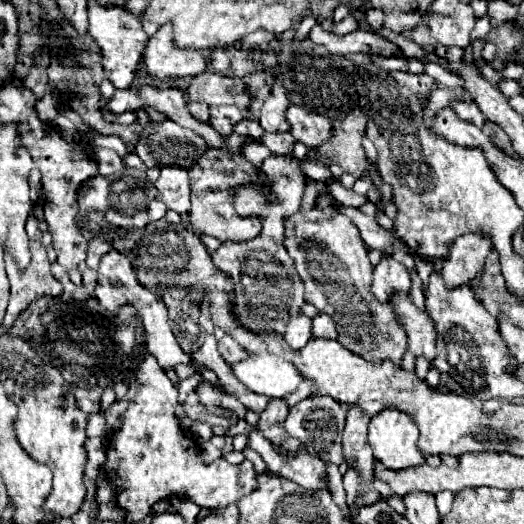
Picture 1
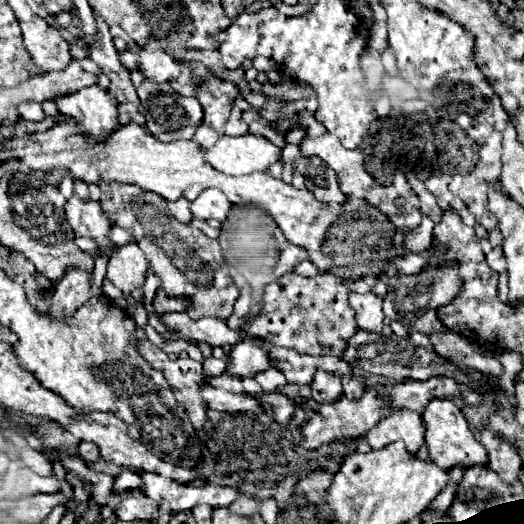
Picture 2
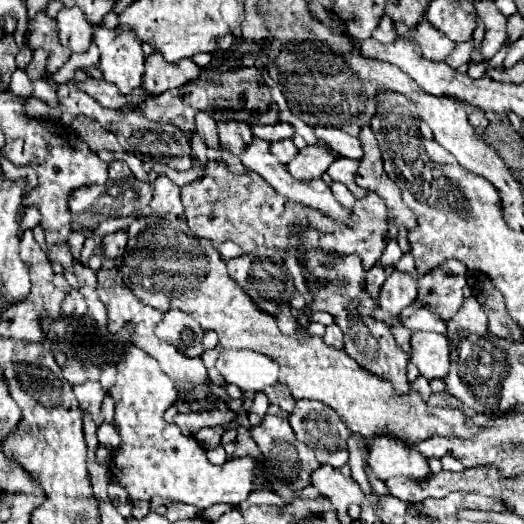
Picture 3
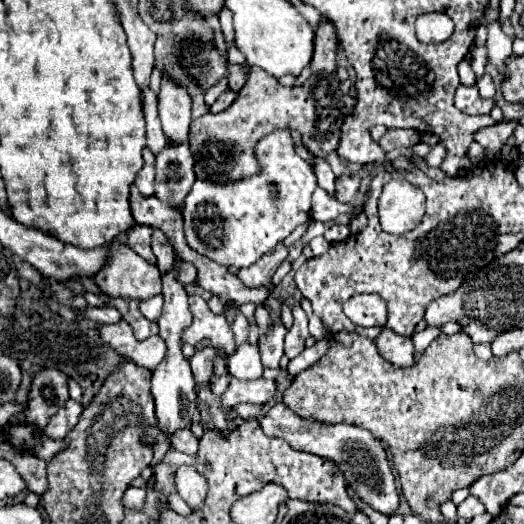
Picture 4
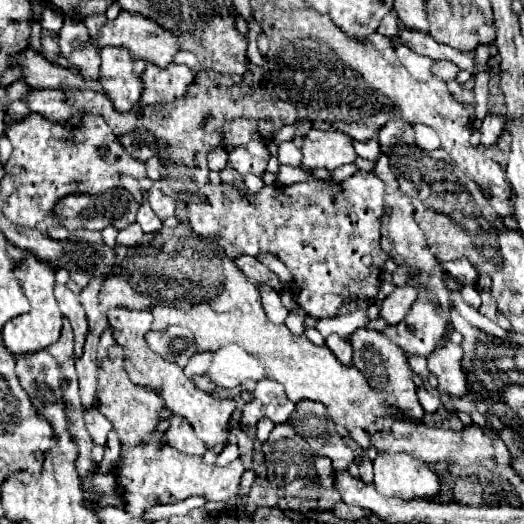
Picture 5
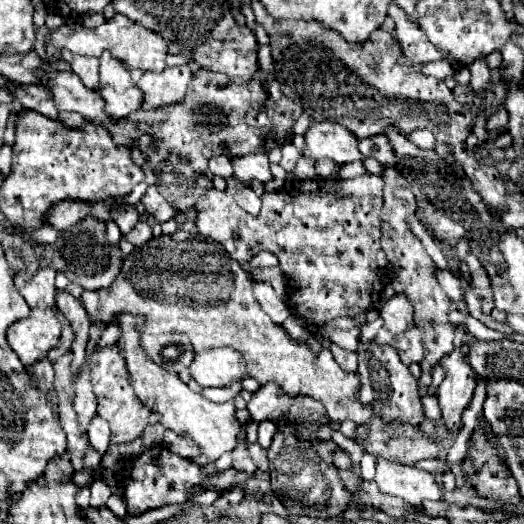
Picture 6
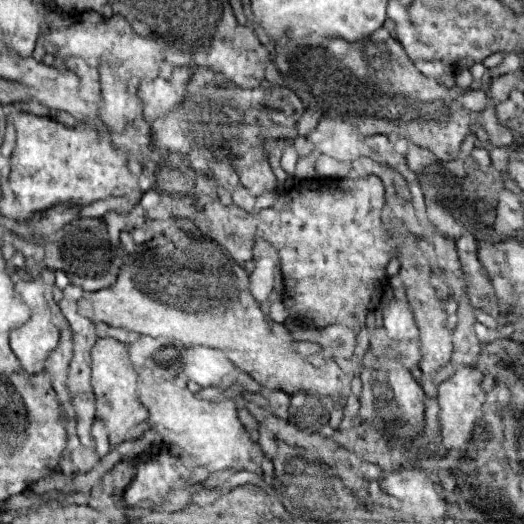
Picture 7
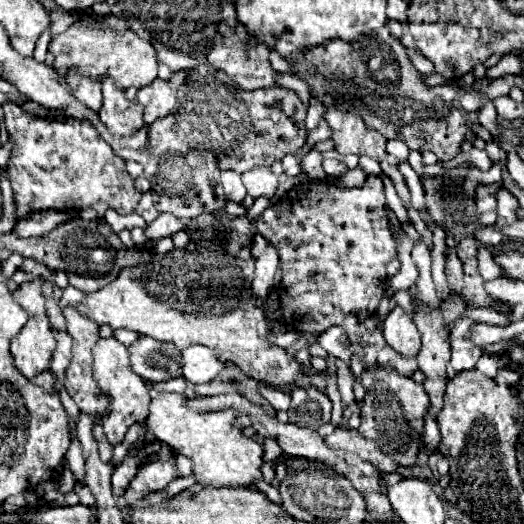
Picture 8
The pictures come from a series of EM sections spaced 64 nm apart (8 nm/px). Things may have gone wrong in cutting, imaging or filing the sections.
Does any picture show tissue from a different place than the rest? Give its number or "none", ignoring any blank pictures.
4

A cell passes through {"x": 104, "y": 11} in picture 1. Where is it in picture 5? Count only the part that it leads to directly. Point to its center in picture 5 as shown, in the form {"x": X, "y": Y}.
{"x": 117, "y": 67}

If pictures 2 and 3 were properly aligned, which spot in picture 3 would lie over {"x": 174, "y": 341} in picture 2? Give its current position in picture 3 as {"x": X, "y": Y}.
{"x": 366, "y": 205}

